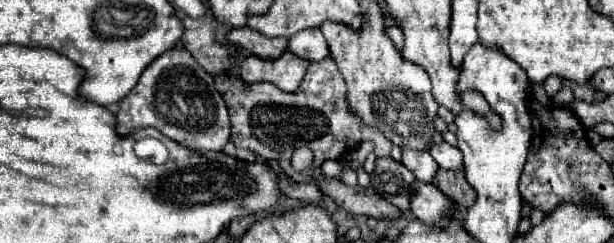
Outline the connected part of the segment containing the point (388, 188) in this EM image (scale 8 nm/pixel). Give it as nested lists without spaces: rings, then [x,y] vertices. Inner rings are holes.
[[[378,158],[376,170],[370,174],[372,188],[376,194],[386,198],[388,202],[396,204],[400,210],[410,210],[410,194],[414,194],[416,178],[392,158]]]

